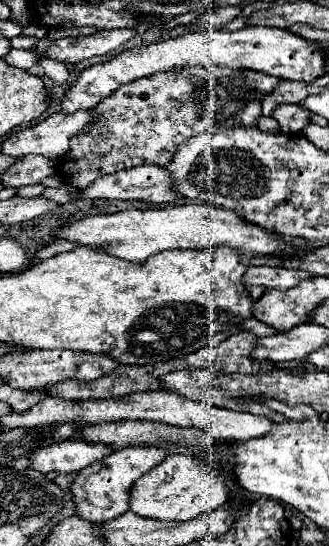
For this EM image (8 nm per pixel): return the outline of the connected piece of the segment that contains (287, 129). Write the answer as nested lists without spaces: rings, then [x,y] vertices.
[[[281,105],[275,107],[271,117],[279,123],[279,129],[287,135],[299,133],[309,123],[309,111],[299,105]]]

